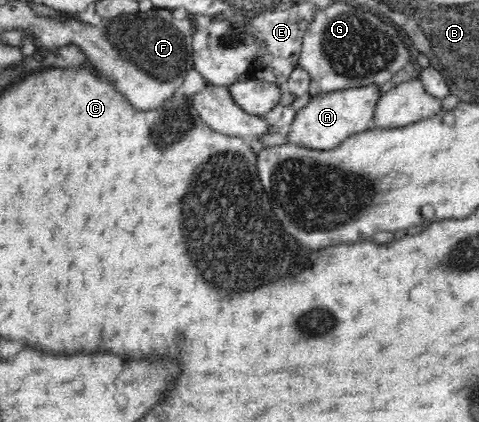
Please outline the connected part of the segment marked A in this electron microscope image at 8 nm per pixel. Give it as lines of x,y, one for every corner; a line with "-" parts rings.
369,85
311,96
309,102
295,112
295,119
285,134
288,142
305,148
329,150
351,135
372,128
375,104
383,89
380,85

